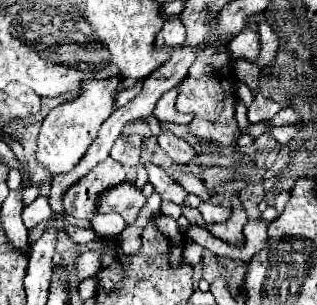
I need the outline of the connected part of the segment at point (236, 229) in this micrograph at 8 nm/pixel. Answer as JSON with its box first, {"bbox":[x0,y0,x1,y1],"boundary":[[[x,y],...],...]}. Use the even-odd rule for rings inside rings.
{"bbox":[207,197,246,244],"boundary":[[[238,197],[232,200],[233,214],[227,222],[223,224],[213,224],[213,226],[207,226],[211,234],[215,234],[217,238],[221,240],[227,240],[231,244],[243,244],[243,228],[246,224],[246,217],[243,217],[243,205]]]}

